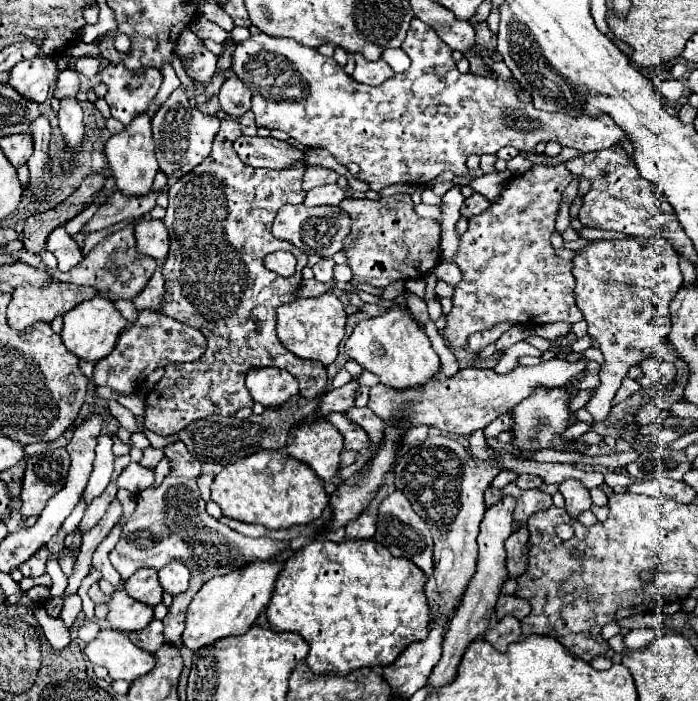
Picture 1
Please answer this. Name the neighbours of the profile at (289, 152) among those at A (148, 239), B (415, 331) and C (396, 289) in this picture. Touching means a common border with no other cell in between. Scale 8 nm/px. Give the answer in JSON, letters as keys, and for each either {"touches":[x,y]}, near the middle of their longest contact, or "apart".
{"A":"apart","B":"apart","C":"apart"}

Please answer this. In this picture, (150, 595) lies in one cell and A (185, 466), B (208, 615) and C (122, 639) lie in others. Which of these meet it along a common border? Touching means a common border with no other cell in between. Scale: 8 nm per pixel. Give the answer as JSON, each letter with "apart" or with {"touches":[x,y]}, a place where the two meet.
{"A":{"touches":[133,573]},"B":"apart","C":"apart"}

